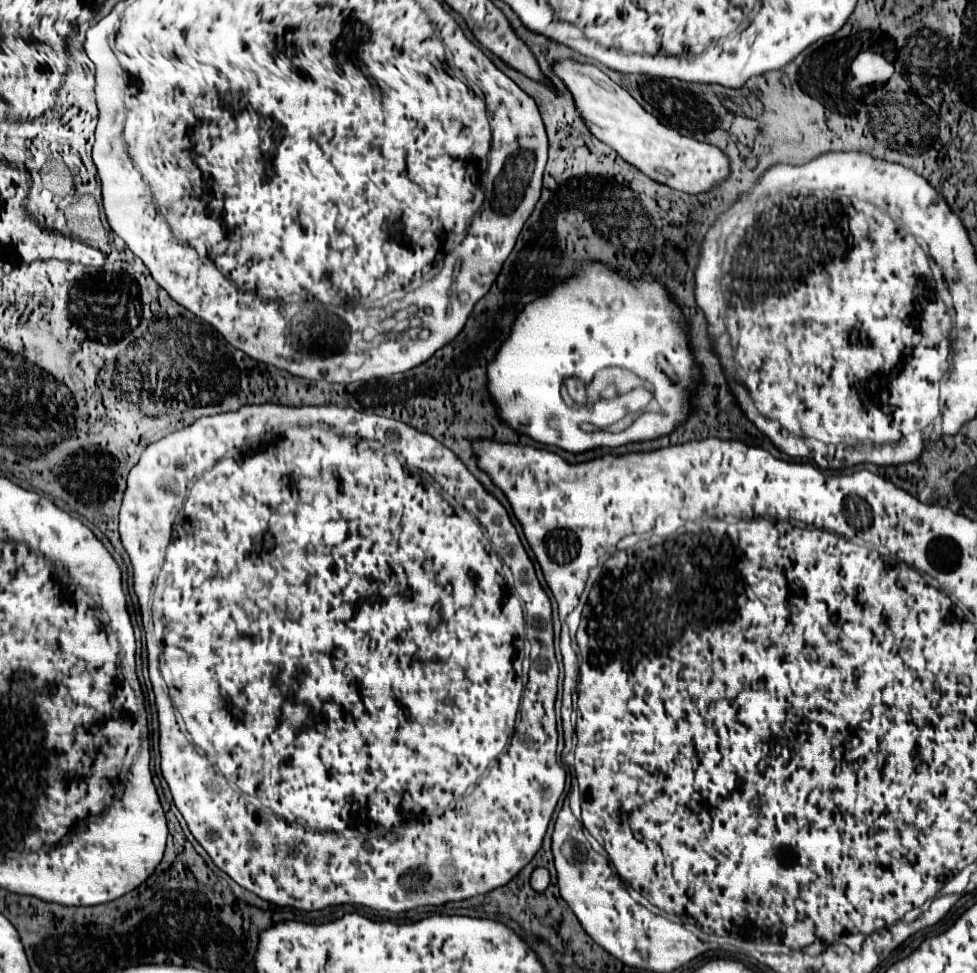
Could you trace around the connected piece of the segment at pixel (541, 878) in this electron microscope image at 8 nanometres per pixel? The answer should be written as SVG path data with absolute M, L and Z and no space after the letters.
M535 868L531 874L531 886L537 892L543 892L549 886L549 870L547 868Z

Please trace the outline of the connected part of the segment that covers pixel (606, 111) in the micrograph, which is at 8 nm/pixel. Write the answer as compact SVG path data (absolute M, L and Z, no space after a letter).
M563 60L555 64L555 72L567 84L575 96L575 104L581 110L589 130L605 140L623 160L637 166L651 180L665 184L673 190L699 196L707 194L711 188L723 184L731 174L729 156L713 144L705 144L661 124L655 116L643 110L627 90L609 80L597 66L579 64L573 60Z

